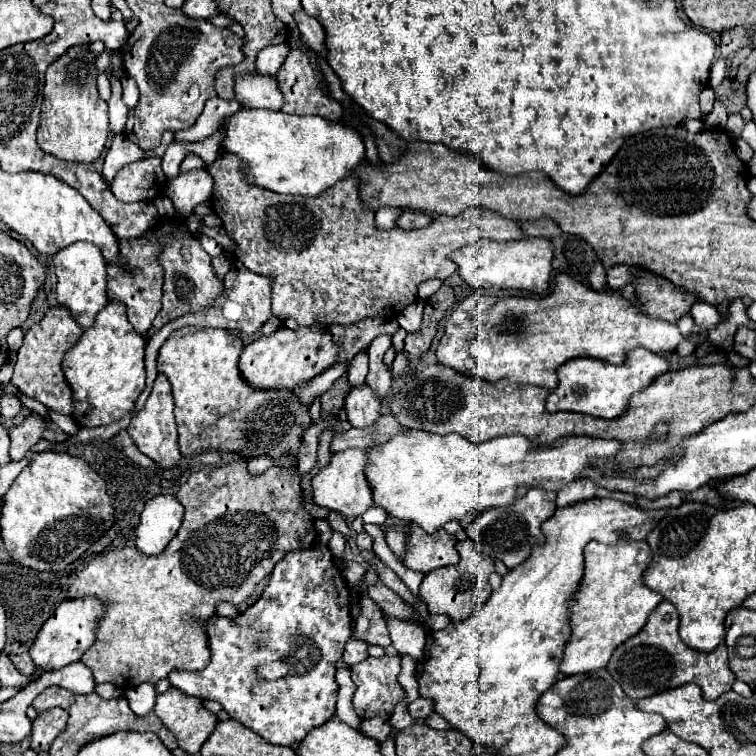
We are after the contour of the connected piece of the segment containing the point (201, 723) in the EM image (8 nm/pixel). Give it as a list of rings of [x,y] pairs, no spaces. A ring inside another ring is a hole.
[[[172,686],[164,694],[158,694],[154,714],[188,754],[198,754],[218,724],[218,716],[206,710],[198,696],[184,696]]]

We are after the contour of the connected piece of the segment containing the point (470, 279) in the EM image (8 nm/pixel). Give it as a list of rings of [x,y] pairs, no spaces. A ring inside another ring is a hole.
[[[524,236],[520,240],[480,240],[476,244],[468,244],[450,256],[460,266],[460,276],[474,288],[518,288],[536,294],[546,294],[550,286],[552,272],[552,244],[548,240],[540,240],[540,236],[530,238]]]

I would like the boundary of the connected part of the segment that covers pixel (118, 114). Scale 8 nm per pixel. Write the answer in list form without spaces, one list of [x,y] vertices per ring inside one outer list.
[[[110,78],[110,84],[112,84],[112,98],[108,100],[108,106],[110,106],[110,130],[112,130],[112,134],[118,136],[118,134],[124,132],[128,108],[122,102],[122,88],[120,88],[118,78]]]

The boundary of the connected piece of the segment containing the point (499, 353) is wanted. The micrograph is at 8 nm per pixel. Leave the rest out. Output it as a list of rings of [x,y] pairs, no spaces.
[[[558,274],[554,292],[542,298],[468,296],[458,302],[446,322],[436,356],[440,364],[486,382],[508,378],[554,390],[558,386],[556,370],[572,358],[590,356],[622,364],[632,348],[668,352],[684,340],[676,324],[646,314],[636,296],[624,298],[620,288],[598,292],[568,274]]]

